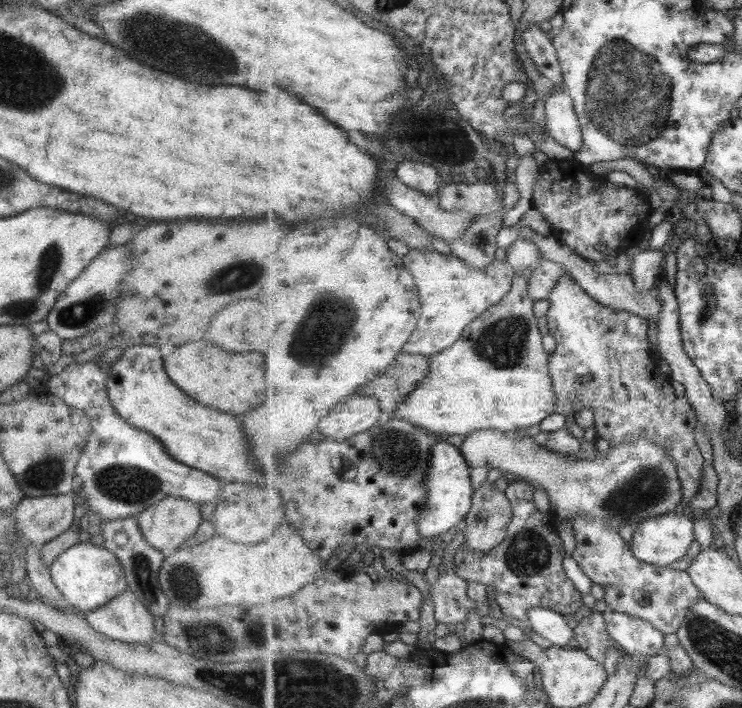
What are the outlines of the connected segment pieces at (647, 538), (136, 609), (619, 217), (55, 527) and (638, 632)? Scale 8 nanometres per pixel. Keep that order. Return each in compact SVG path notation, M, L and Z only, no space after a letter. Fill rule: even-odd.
M682 513L664 514L656 516L638 526L632 541L635 555L644 562L655 566L668 567L684 560L696 542L694 520Z
M130 589L84 616L94 630L108 638L144 644L159 640L152 613Z
M578 160L547 161L538 172L533 204L550 222L552 234L590 261L613 262L621 252L639 247L650 231L644 219L651 210L647 209L647 197L639 188L596 177L589 165ZM600 244L607 245L607 253L598 250Z
M73 493L48 495L41 497L24 497L13 511L16 530L22 534L23 541L41 547L66 532L74 522L74 506L78 503Z
M607 608L604 616L610 634L628 653L656 656L666 647L667 634L658 630L653 622L612 608Z

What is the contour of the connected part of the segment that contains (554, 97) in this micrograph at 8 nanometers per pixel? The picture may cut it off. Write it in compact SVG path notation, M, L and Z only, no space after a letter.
M553 87L552 95L546 100L546 133L560 144L566 145L576 154L584 149L584 130L574 99L565 87Z

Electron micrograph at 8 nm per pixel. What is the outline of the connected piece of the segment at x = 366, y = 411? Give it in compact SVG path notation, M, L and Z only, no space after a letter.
M352 395L347 402L336 402L332 413L330 413L319 426L319 431L325 437L334 437L340 441L346 441L354 435L366 432L370 428L378 425L382 418L382 405L380 399L376 397L366 397L362 395Z

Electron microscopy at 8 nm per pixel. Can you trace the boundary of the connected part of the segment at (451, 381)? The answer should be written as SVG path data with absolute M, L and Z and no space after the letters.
M516 271L514 288L510 291L510 294L506 295L506 298L504 298L500 304L488 310L488 312L481 318L478 318L477 321L474 321L473 324L465 330L462 338L460 338L452 348L430 357L430 361L432 361L430 374L428 374L425 380L420 382L418 389L414 393L409 394L405 402L402 402L400 408L398 408L398 412L396 412L398 418L404 418L404 420L408 420L408 422L412 422L412 424L416 424L416 426L422 426L423 429L430 428L430 430L434 430L436 434L442 434L440 437L444 438L448 435L454 436L454 434L468 437L472 433L488 429L500 429L504 432L512 433L520 430L520 428L527 429L530 428L530 426L538 427L546 418L550 418L550 416L558 413L558 393L554 387L552 370L550 370L552 354L548 354L548 350L544 348L544 334L542 334L542 330L540 330L538 316L534 314L534 303L536 301L530 294L530 281L524 273L518 273L518 271Z

